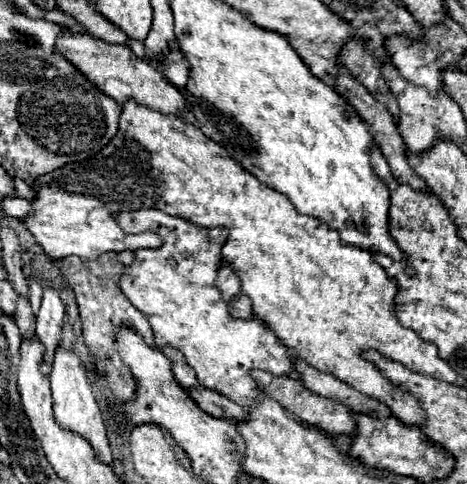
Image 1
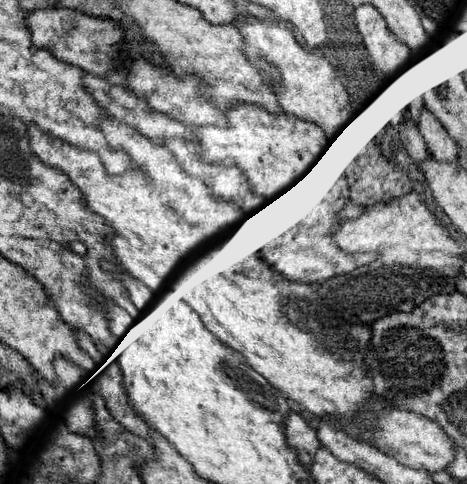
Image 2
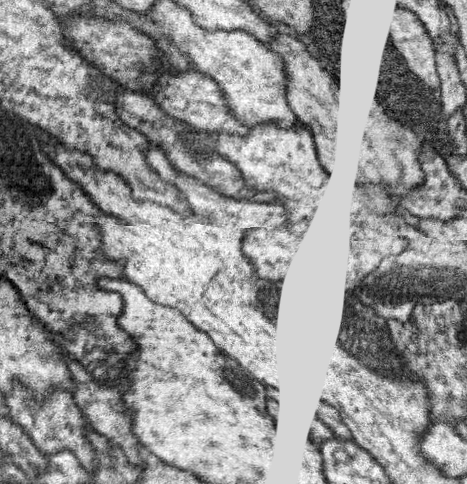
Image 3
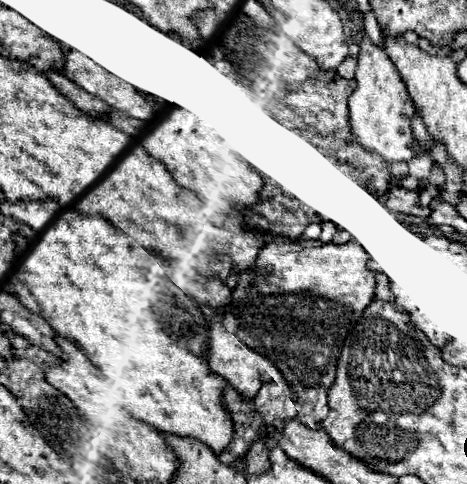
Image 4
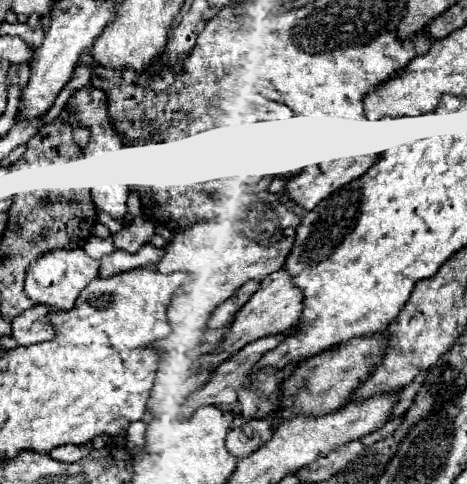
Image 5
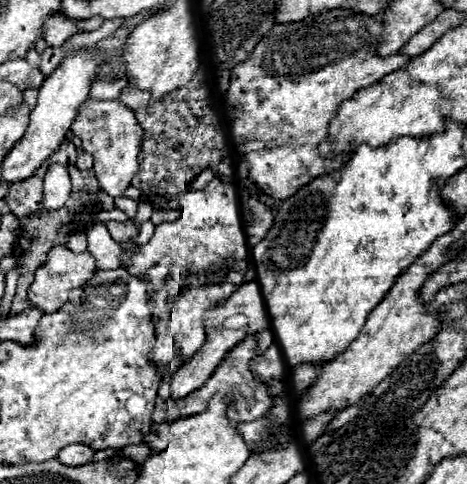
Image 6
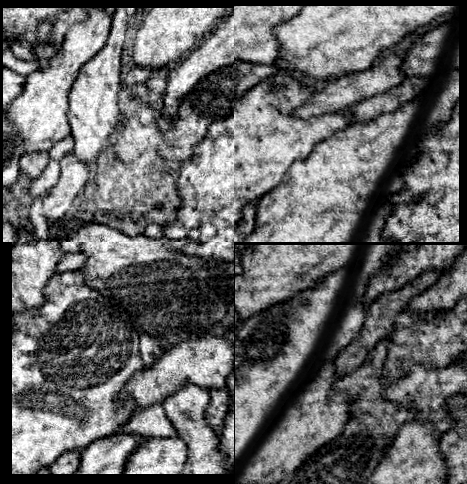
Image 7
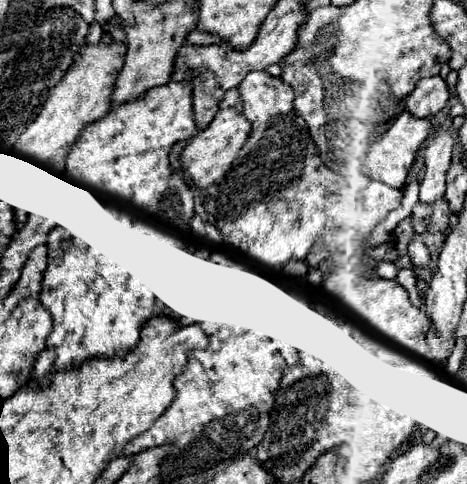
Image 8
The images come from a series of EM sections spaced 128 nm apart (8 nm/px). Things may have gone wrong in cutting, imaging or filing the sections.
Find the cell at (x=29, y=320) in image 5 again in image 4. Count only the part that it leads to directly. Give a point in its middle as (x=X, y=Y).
(x=460, y=351)

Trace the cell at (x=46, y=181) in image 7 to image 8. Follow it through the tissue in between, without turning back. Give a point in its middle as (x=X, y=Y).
(x=407, y=279)

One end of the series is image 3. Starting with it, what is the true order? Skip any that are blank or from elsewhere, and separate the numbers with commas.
3, 2, 1, 7, 4, 8, 6, 5

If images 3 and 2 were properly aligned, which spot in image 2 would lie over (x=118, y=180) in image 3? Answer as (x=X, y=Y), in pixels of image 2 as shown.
(x=124, y=189)

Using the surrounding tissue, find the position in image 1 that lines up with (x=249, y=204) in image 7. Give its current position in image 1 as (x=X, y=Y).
(x=236, y=294)

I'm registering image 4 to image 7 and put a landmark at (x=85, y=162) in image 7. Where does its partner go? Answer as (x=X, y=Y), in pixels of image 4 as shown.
(x=398, y=156)

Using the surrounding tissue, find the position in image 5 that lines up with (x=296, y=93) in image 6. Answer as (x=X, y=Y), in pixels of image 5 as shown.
(x=306, y=75)

